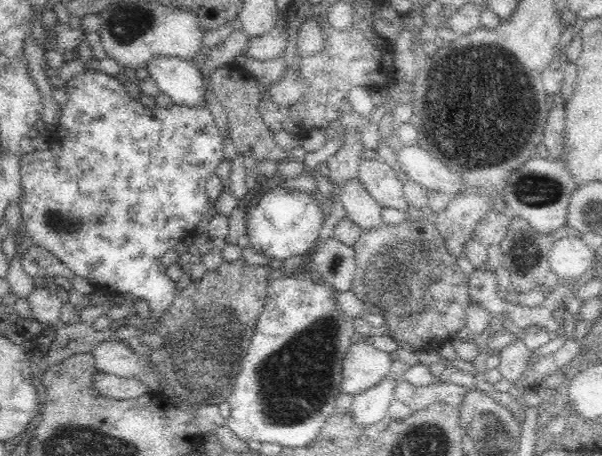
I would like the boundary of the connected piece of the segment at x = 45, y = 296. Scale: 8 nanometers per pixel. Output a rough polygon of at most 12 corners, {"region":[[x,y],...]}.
{"region":[[36,288],[26,299],[33,318],[58,326],[63,297]]}

